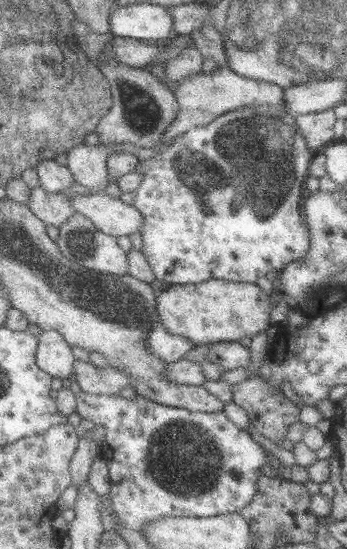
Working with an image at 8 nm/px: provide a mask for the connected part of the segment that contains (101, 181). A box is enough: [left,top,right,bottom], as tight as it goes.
[67,143,117,192]

